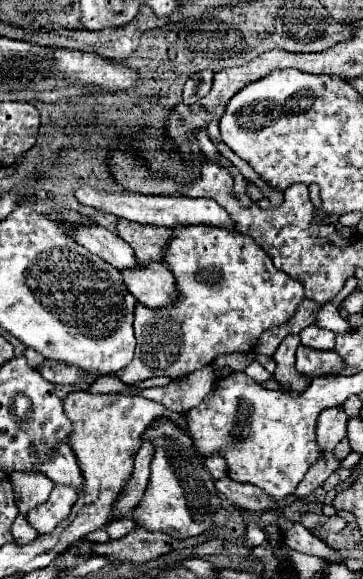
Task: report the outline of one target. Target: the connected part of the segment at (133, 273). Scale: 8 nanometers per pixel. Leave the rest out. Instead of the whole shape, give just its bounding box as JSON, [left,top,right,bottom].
[120,264,176,308]

